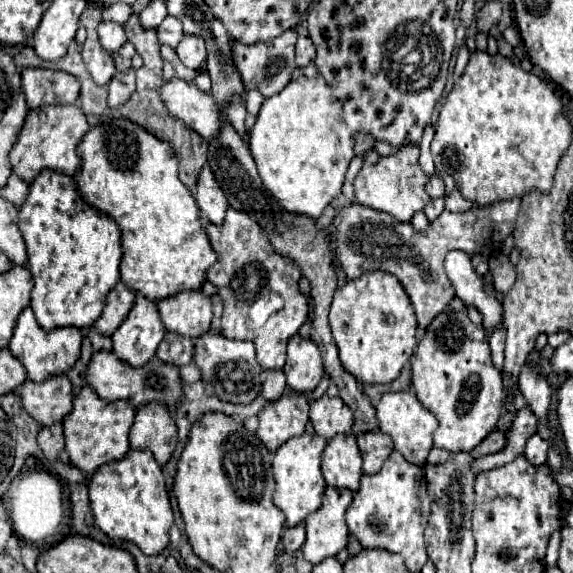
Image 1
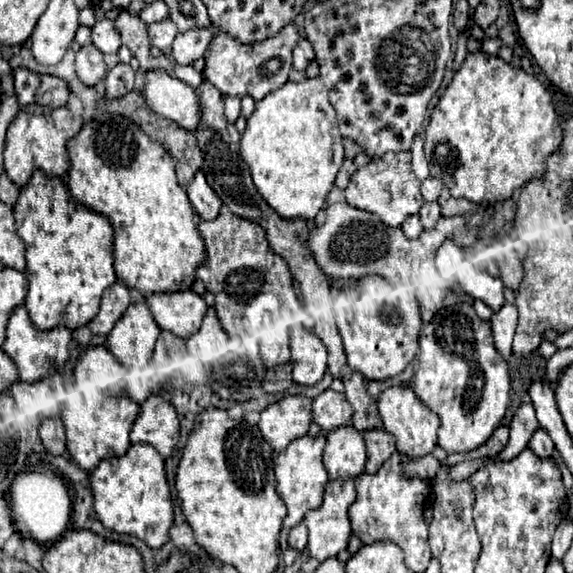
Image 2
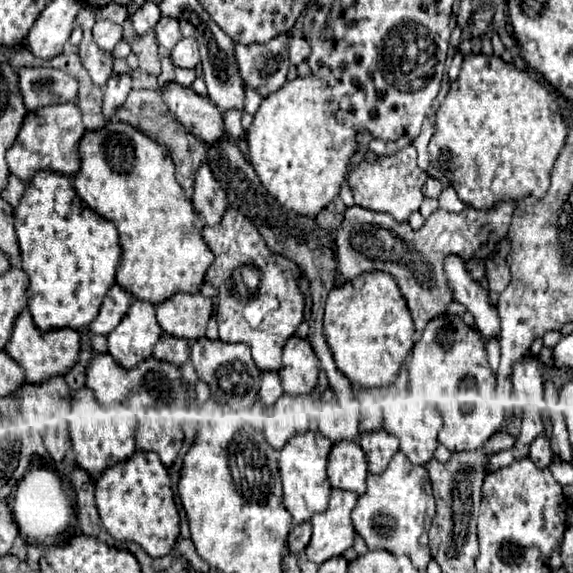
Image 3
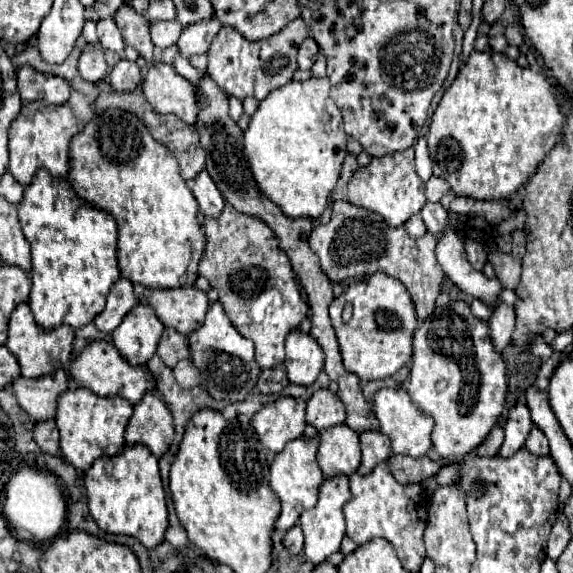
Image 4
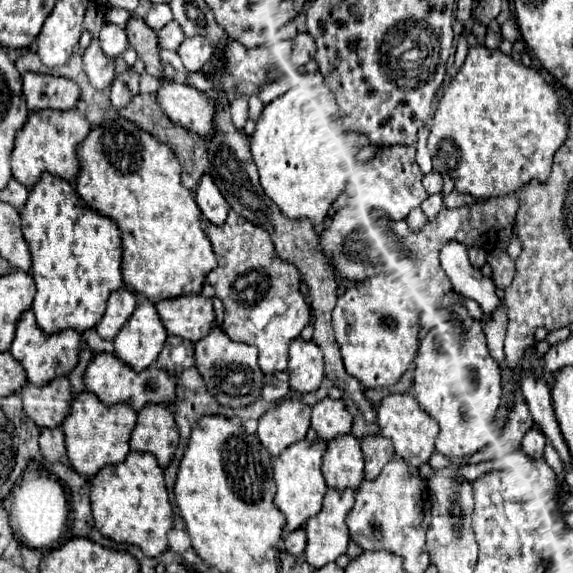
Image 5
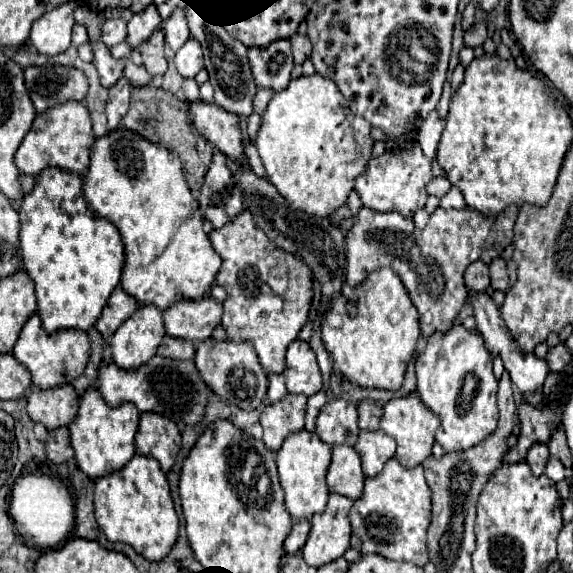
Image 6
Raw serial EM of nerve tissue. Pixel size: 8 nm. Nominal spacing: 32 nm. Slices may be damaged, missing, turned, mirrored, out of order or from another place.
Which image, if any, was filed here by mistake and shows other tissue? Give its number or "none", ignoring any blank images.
none

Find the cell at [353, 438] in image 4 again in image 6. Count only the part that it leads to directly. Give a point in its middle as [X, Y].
[345, 477]

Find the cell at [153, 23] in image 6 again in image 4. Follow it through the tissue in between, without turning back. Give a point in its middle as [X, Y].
[161, 10]

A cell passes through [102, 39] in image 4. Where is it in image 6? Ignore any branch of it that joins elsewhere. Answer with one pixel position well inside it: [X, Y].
[115, 31]

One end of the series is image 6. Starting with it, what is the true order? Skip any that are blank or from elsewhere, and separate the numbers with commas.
6, 3, 1, 5, 2, 4

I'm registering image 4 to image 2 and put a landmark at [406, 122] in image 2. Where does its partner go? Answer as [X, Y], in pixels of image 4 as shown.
[411, 120]

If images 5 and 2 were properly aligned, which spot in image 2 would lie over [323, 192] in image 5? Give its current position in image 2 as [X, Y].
[316, 190]

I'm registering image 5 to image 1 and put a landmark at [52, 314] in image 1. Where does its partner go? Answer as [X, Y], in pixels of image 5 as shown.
[54, 318]

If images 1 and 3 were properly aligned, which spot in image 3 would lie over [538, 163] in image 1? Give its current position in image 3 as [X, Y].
[534, 163]

